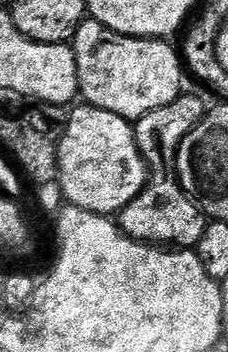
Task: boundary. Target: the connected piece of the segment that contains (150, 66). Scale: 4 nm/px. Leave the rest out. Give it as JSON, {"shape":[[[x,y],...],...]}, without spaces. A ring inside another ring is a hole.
{"shape":[[[83,20],[72,38],[81,100],[85,104],[94,105],[97,109],[112,111],[131,123],[149,118],[150,114],[158,109],[176,103],[184,93],[184,89],[182,89],[184,61],[179,50],[177,48],[174,50],[170,44],[171,42],[166,39],[120,35],[116,31],[104,27],[96,20]]]}

